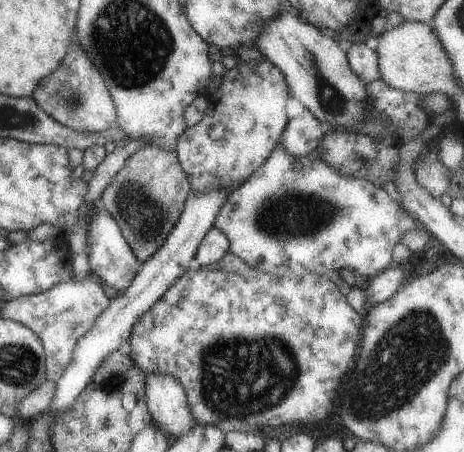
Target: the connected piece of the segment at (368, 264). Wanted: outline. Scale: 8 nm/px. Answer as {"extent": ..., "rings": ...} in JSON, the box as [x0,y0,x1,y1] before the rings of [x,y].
{"extent":[213,143,417,280],"rings":[[[278,143],[276,148],[270,153],[266,162],[257,168],[257,171],[247,178],[237,189],[232,190],[226,197],[225,203],[221,206],[213,226],[219,228],[228,237],[229,251],[236,254],[238,258],[242,258],[246,264],[253,266],[258,271],[264,271],[273,275],[282,277],[291,277],[292,275],[302,276],[306,273],[318,273],[325,275],[328,271],[348,268],[350,271],[356,270],[362,277],[368,280],[375,274],[382,272],[392,263],[392,250],[399,242],[400,237],[412,227],[417,225],[415,218],[408,211],[400,207],[385,188],[376,186],[366,179],[358,179],[357,177],[349,177],[344,173],[334,170],[321,156],[320,150],[308,156],[295,157],[288,154],[284,147]]]}

